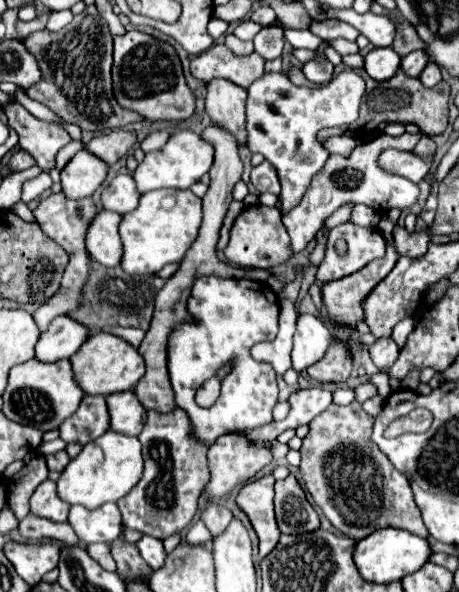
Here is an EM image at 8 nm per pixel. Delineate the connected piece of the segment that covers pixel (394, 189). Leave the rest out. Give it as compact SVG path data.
M380 133L374 141L356 145L348 157L330 155L326 165L312 179L310 189L306 191L306 195L302 199L302 211L306 217L282 217L282 223L286 225L286 231L292 239L292 253L300 253L314 239L316 231L324 225L324 221L346 203L364 203L380 215L388 213L390 209L400 209L400 211L410 209L420 197L418 185L414 185L412 181L408 181L404 177L382 171L376 163L376 157L380 151L384 151L388 147L394 147L400 151L412 151L414 145L420 141L420 137L422 137L422 133L416 133L416 135L404 133L400 137Z

